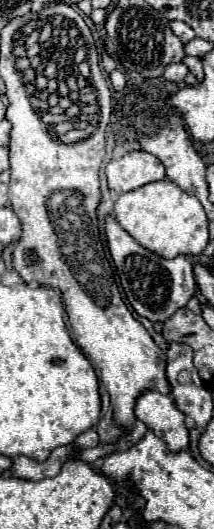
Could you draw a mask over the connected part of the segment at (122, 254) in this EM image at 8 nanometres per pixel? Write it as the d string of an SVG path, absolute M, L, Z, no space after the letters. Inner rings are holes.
M108 215L106 217L106 241L108 241L108 251L112 255L112 261L116 265L116 273L120 277L120 285L124 289L124 295L128 303L134 307L134 311L140 317L154 321L166 321L174 311L180 307L186 307L188 299L196 291L194 275L192 275L192 263L188 257L178 255L174 259L164 259L158 257L156 253L148 251L140 243L136 243L120 225L118 221Z

